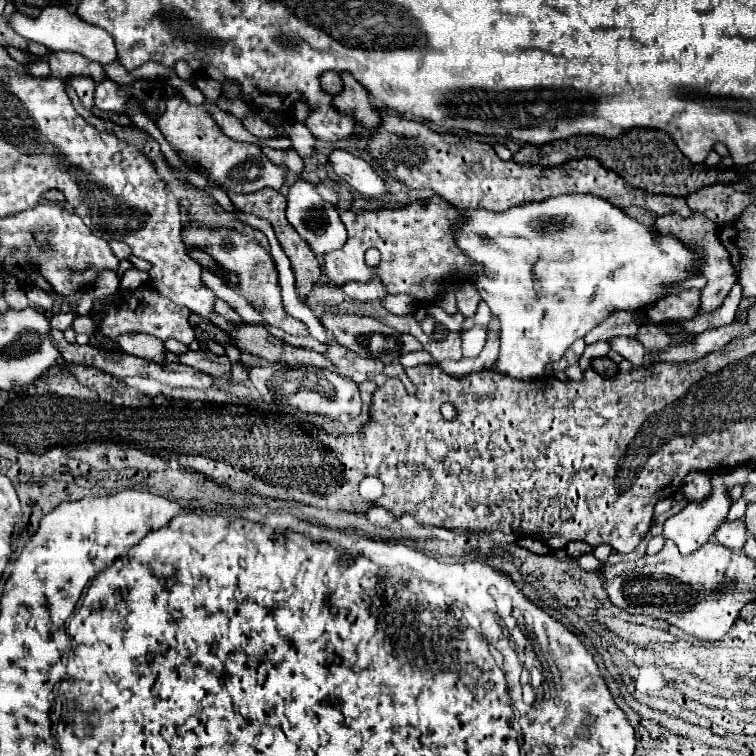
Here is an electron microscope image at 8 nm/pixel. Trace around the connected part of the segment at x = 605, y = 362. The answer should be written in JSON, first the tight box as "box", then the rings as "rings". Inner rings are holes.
{"box":[592,357,618,379],"rings":[[[600,357],[600,359],[592,361],[592,369],[596,373],[600,373],[600,377],[608,377],[608,379],[618,375],[618,365],[612,359],[608,359],[608,357]]]}

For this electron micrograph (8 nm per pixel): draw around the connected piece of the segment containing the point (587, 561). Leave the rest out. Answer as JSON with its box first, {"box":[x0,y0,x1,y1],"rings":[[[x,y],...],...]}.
{"box":[574,553,602,571],"rings":[[[588,553],[588,555],[582,555],[582,557],[578,557],[578,559],[574,559],[582,569],[588,569],[588,571],[598,571],[600,567],[602,567],[602,563],[592,555],[592,553]]]}

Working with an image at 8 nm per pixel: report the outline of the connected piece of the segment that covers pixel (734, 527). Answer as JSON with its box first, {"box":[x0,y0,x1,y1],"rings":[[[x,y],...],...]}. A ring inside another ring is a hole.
{"box":[716,519,748,551],"rings":[[[736,519],[736,521],[726,521],[718,527],[716,531],[716,539],[718,543],[722,543],[728,549],[740,551],[748,539],[748,529],[744,529],[744,519]]]}

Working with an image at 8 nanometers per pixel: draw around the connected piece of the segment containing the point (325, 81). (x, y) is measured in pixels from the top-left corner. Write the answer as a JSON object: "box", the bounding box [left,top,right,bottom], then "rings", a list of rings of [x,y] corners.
{"box":[320,71,344,97],"rings":[[[334,71],[322,73],[320,83],[322,83],[322,89],[324,89],[328,95],[332,95],[332,97],[334,97],[334,95],[338,95],[338,93],[342,93],[342,89],[344,89],[344,83],[342,83],[340,75],[338,75],[338,73],[334,73]]]}

